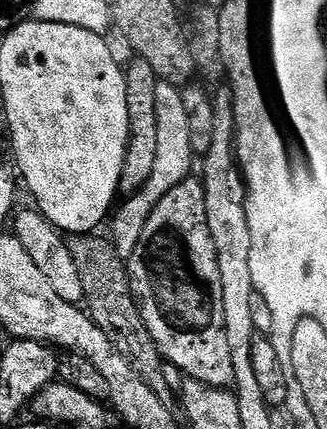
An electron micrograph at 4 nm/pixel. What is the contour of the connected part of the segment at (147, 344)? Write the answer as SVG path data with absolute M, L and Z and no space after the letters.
M72 234L67 237L66 245L68 252L72 255L72 260L76 263L76 268L80 270L81 286L84 288L83 301L90 319L94 324L100 326L104 334L107 334L109 340L116 346L120 354L132 370L136 371L138 377L149 389L157 394L158 397L165 399L171 391L166 382L166 376L163 375L165 361L160 354L155 340L148 334L147 328L142 322L142 316L139 314L138 304L134 301L133 292L130 284L130 273L127 263L119 258L111 239L98 236L100 234Z

